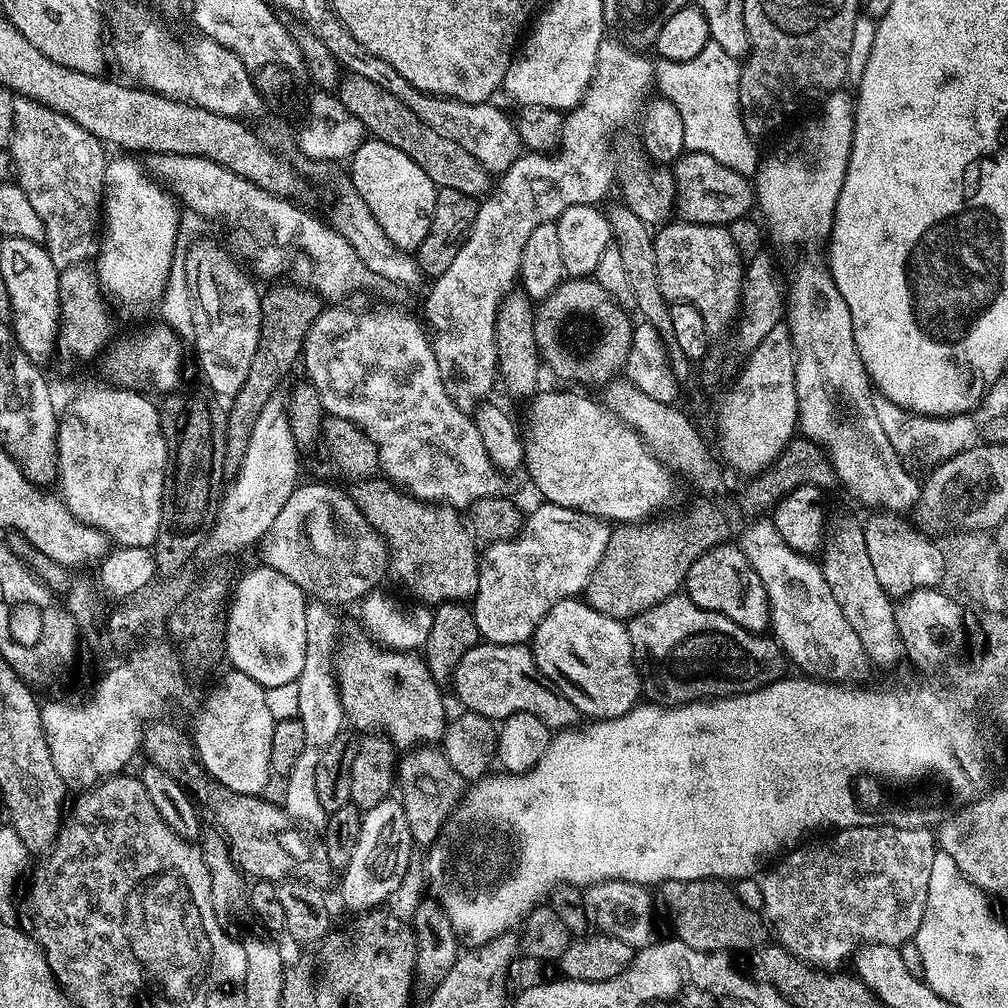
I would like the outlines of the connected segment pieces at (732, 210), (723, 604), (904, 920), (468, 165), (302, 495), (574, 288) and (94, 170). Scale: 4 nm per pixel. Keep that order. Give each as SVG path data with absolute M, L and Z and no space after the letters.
M685 151L674 164L676 177L675 215L685 224L718 224L726 226L738 218L749 215L756 204L756 190L747 176L722 166L710 154Z
M732 542L721 544L712 549L711 552L702 554L688 572L688 576L683 580L683 591L696 603L699 608L705 608L711 612L722 614L730 618L738 626L742 626L747 632L764 634L769 631L772 612L768 609L768 599L766 590L762 586L762 578L752 569L752 564L746 558L746 554L739 547L736 549Z
M878 824L870 827L839 829L833 836L835 837L826 846L818 846L806 851L802 846L791 849L786 854L788 856L784 858L782 856L778 861L775 861L759 879L763 900L761 917L764 922L772 920L772 923L767 925L767 929L775 934L777 938L775 941L791 953L796 960L823 972L834 972L841 969L838 967L848 958L850 960L863 946L886 945L890 948L900 948L904 946L903 943L906 940L911 941L916 936L918 926L921 925L922 914L928 910L926 898L931 895L929 890L931 866L934 863L934 854L938 851L935 833L929 828L900 828Z
M345 75L339 83L338 97L346 110L350 110L350 114L354 114L358 122L362 122L369 137L394 146L394 150L402 150L406 158L418 162L426 178L430 178L430 182L434 182L437 189L462 190L462 194L477 198L483 198L492 192L493 173L486 171L482 162L478 162L478 158L470 154L470 150L462 150L458 142L442 138L438 130L430 130L430 126L426 126L426 122L422 122L422 118L418 118L414 110L407 108L393 94L382 90L382 86L370 82L370 78Z
M301 483L286 498L286 506L278 510L278 518L274 518L274 526L264 535L263 563L267 567L278 570L278 574L286 574L290 582L294 582L309 597L331 606L338 604L355 605L368 592L381 587L380 579L390 572L388 558L388 541L380 535L379 530L364 516L364 509L355 499L351 500L335 483L304 484Z
M565 278L560 281L556 289L552 291L549 296L545 296L543 300L535 305L534 315L532 317L532 326L534 328L534 338L536 339L536 350L540 354L541 361L557 376L560 380L565 380L565 385L568 386L584 386L580 384L600 384L604 386L613 379L615 372L619 373L623 369L626 358L630 354L630 342L632 341L632 329L634 327L633 321L628 321L628 312L623 303L617 300L616 297L611 296L606 289L604 289L598 281L594 278Z
M13 95L14 114L12 115L12 136L6 149L10 157L10 168L15 183L30 198L30 206L42 218L44 227L43 245L50 254L57 270L74 268L91 261L98 252L98 232L102 224L102 205L104 203L104 171L109 157L104 156L105 145L94 134L82 130L66 114L54 110L49 104L32 100L29 96Z

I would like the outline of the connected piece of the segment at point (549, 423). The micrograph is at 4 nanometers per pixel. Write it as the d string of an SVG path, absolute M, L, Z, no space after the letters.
M564 390L568 392L544 392L541 391L539 395L531 401L532 413L528 416L528 428L532 431L532 444L531 440L525 443L524 446L524 463L523 467L528 468L528 476L532 479L532 484L541 492L543 499L550 504L557 504L558 506L569 508L572 511L581 512L584 515L596 517L605 522L613 522L617 525L634 525L634 518L639 517L642 521L647 521L651 512L656 512L668 499L672 496L672 476L673 473L669 471L663 460L652 451L651 448L645 443L643 437L639 435L631 427L616 416L605 406L599 399L591 400L588 396L583 396L583 391L580 390Z

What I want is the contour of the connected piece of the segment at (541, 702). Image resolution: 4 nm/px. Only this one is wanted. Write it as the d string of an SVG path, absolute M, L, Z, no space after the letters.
M481 642L462 654L450 675L456 696L469 713L484 716L489 722L505 720L510 714L525 712L542 718L550 730L572 730L582 717L574 702L556 691L536 669L531 647L524 644L498 645Z

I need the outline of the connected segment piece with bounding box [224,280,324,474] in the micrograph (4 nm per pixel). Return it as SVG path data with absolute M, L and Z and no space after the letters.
M288 280L275 281L267 291L264 290L261 295L261 320L260 320L260 338L258 346L252 357L252 363L246 376L242 388L229 401L230 408L226 410L225 420L227 429L224 431L224 469L227 473L235 473L240 468L241 460L246 454L249 446L251 431L258 420L258 415L266 406L266 402L273 399L273 392L280 384L282 378L293 368L294 362L299 361L303 351L305 335L309 332L310 326L317 320L317 316L324 309L324 300L319 293L313 289L308 289L303 285Z

